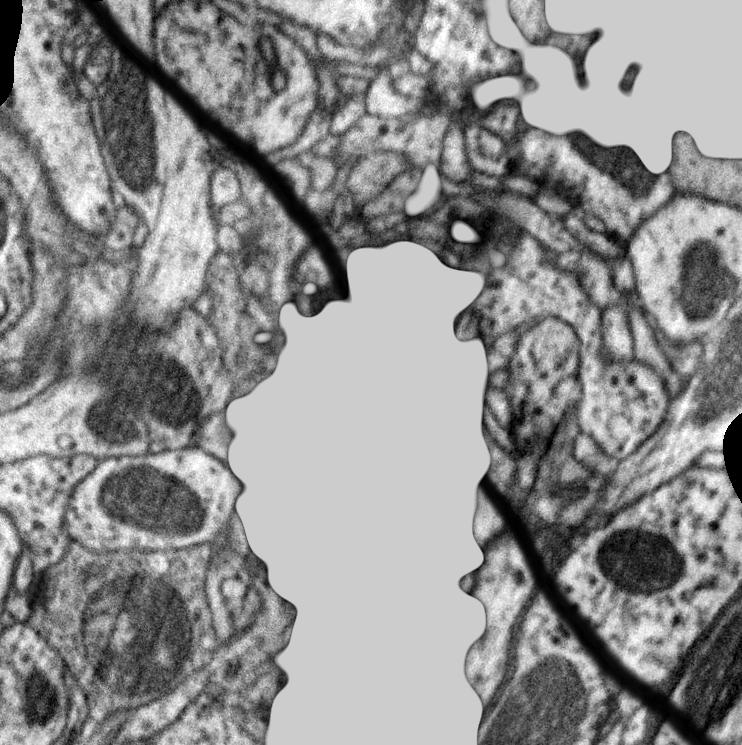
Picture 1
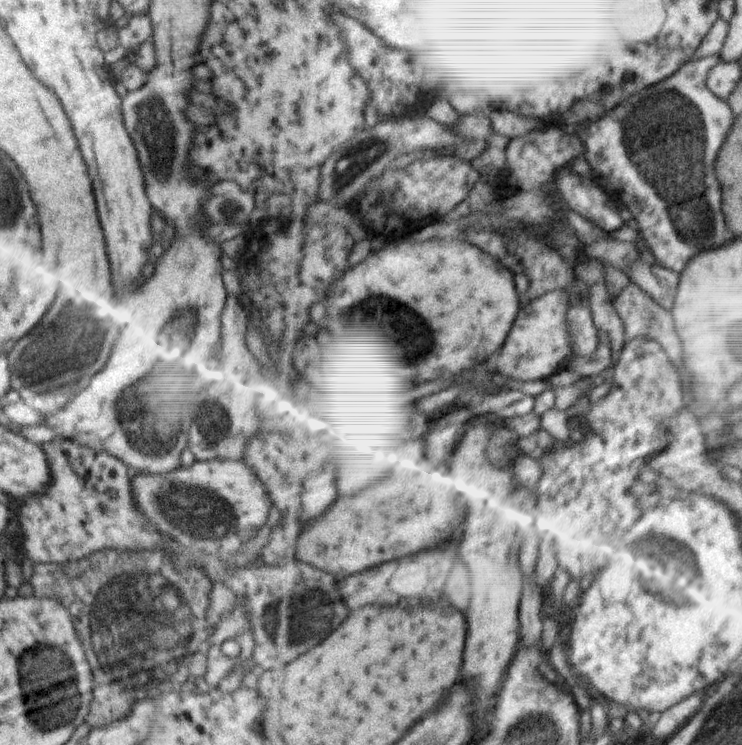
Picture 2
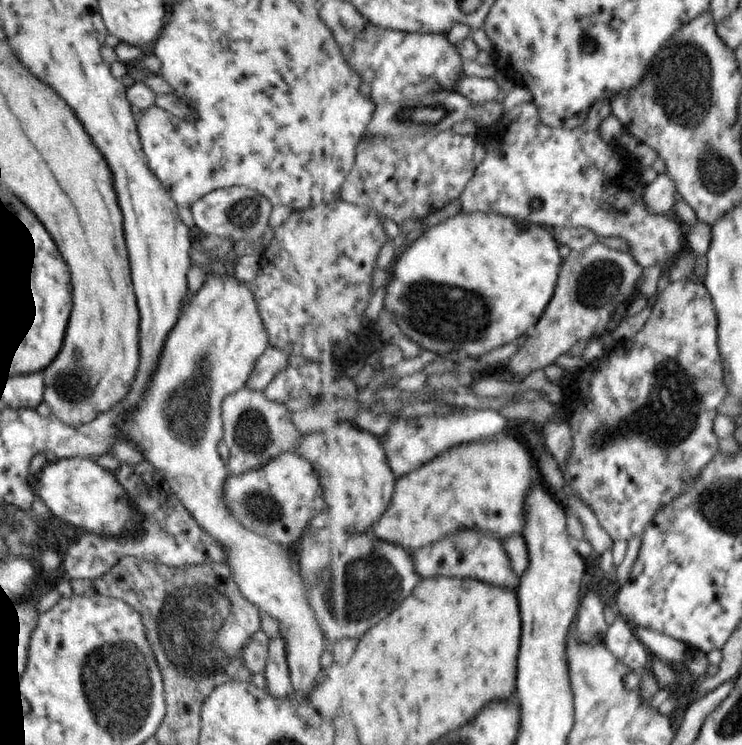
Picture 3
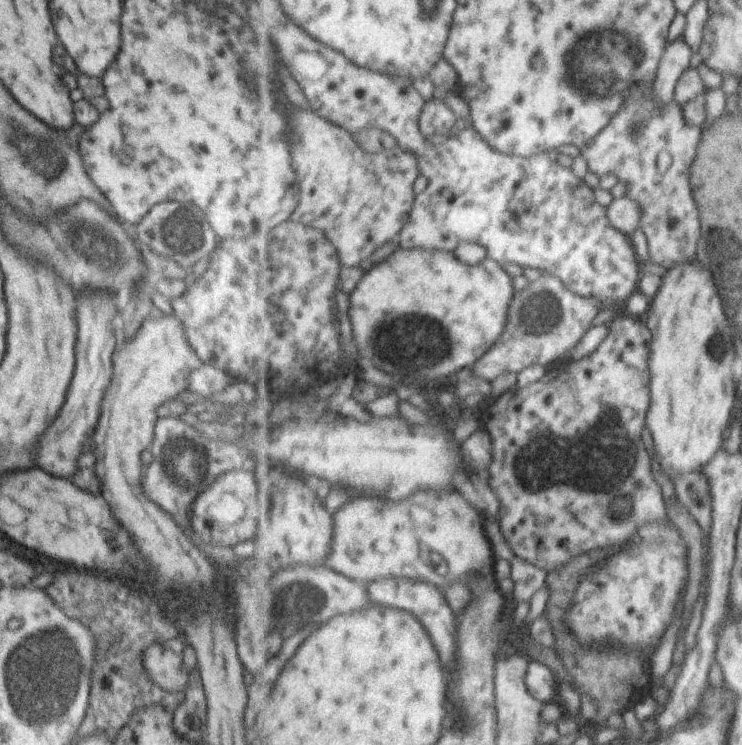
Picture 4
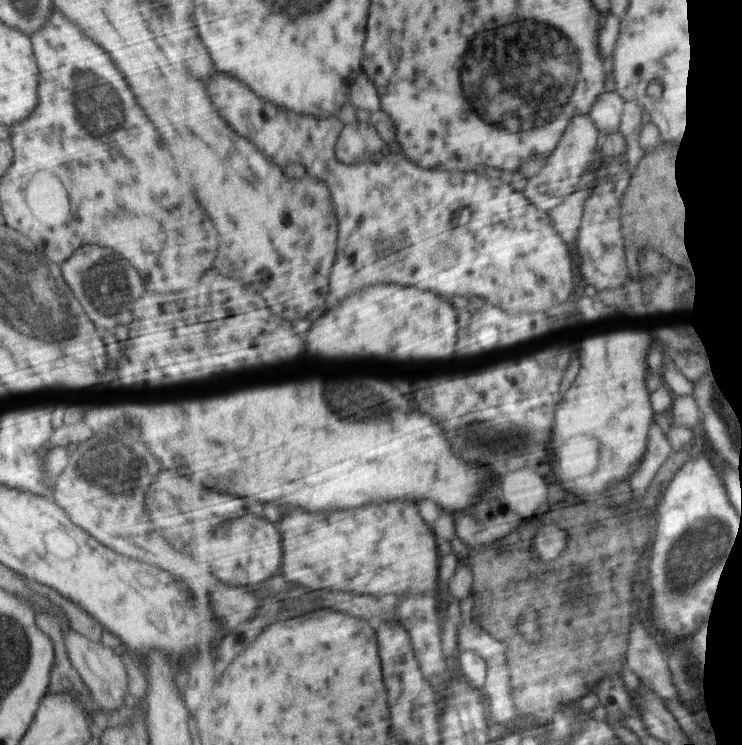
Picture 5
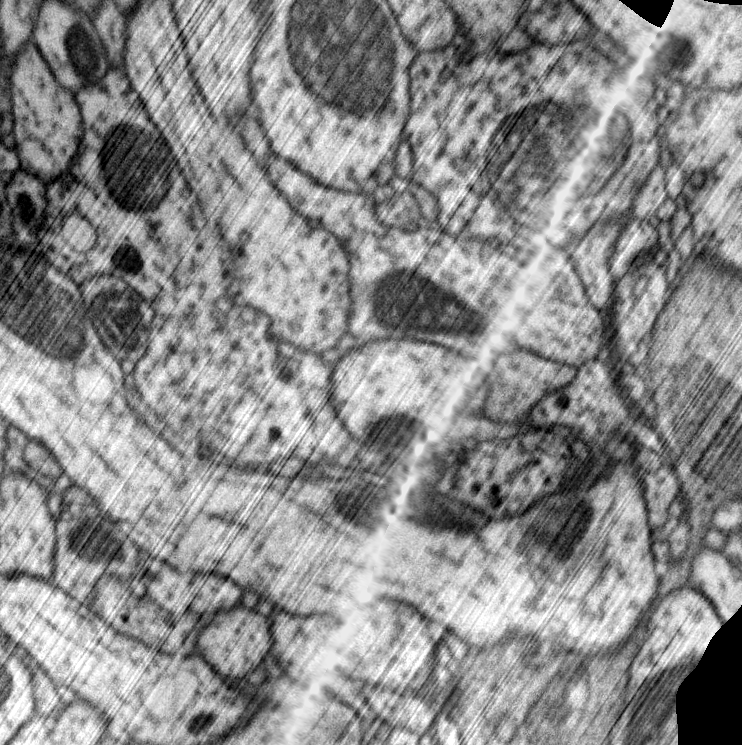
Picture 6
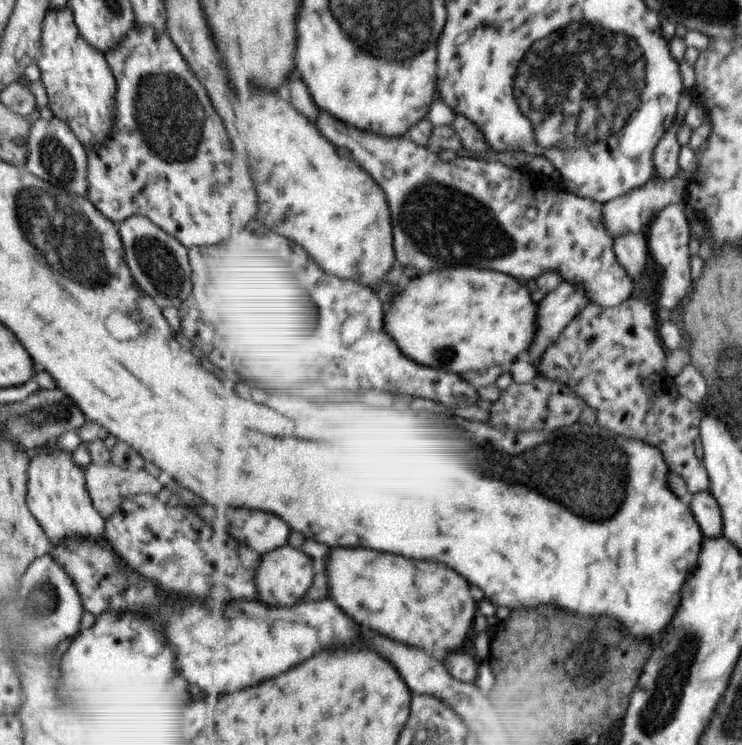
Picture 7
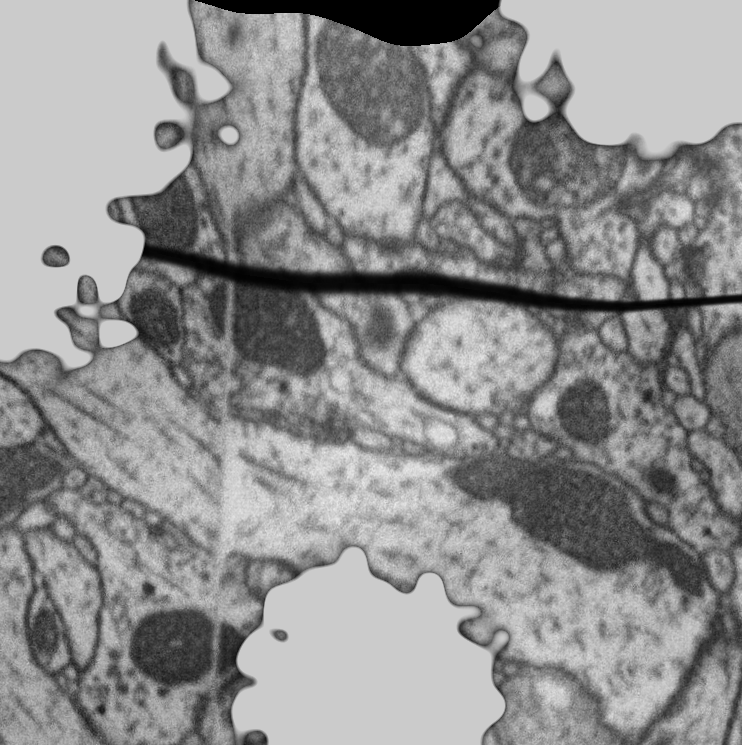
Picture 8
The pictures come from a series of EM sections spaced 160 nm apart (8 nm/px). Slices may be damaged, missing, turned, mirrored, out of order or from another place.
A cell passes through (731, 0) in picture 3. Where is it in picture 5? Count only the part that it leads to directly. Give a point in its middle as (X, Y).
(574, 155)

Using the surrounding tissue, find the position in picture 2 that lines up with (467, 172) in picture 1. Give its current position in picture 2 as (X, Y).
(518, 172)

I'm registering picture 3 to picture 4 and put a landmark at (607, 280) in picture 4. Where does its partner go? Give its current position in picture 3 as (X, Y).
(666, 245)

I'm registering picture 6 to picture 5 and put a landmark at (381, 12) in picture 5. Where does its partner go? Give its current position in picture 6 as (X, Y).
(428, 89)

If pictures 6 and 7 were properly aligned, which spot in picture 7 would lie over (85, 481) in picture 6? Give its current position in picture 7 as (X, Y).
(121, 415)

